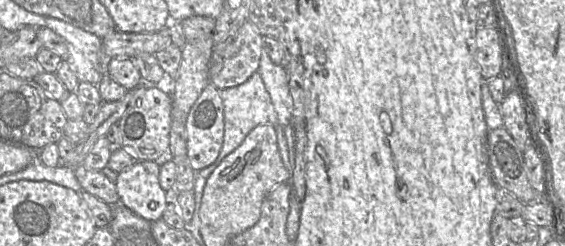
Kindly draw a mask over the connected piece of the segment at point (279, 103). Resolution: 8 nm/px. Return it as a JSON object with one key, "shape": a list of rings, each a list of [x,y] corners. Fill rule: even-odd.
{"shape":[[[264,46],[258,72],[271,97],[277,114],[278,126],[276,126],[276,131],[278,149],[284,166],[291,174],[292,167],[289,160],[289,150],[285,135],[285,129],[293,117],[293,100],[289,89],[288,74],[283,65],[277,65],[272,62],[264,50]]]}

